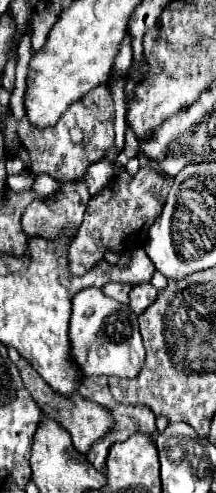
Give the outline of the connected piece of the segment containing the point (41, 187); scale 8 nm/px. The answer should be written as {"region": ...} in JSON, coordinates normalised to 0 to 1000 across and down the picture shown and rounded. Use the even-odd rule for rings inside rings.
{"region":[[[185,353],[167,357],[167,367],[148,377],[148,385],[194,398],[218,398],[259,389],[273,381],[278,369],[236,361],[218,353]]]}

